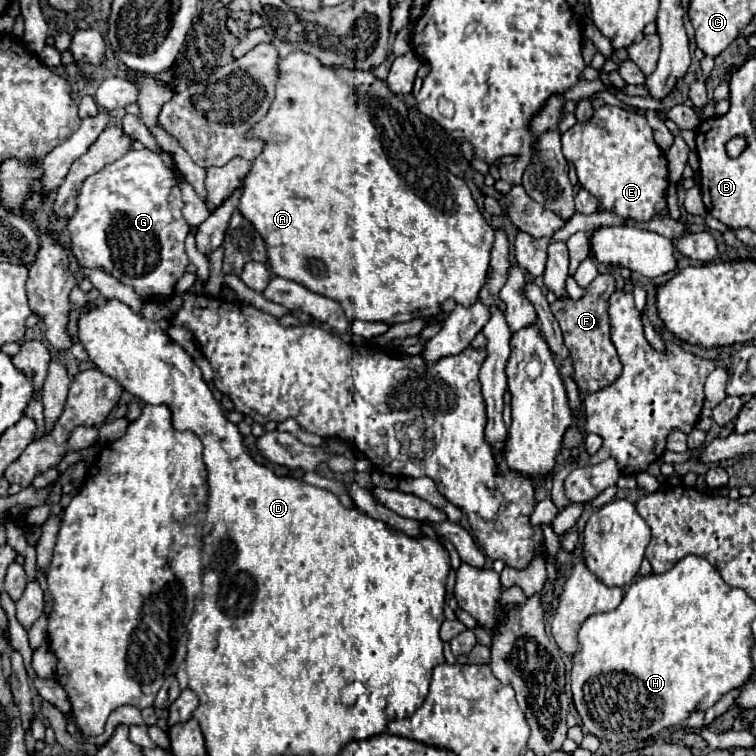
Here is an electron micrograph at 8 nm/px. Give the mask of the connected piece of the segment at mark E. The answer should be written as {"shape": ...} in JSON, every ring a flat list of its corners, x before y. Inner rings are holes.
{"shape":[[604,105,594,111,592,119,588,119,586,123,576,123,562,135,562,153,568,163,574,163,580,185,600,201,600,209,610,209,634,221,648,221,654,213,668,215,666,197,664,197,664,191,668,187,666,157,660,151,660,147,654,143,652,129,646,117,638,113,630,113,622,107]]}

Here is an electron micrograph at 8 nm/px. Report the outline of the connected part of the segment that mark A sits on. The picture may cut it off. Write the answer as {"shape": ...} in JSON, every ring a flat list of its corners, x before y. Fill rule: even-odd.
{"shape":[[294,51,286,59,278,61,276,97,266,117,258,121,250,133,264,143,264,149,252,161,252,167,242,181,242,197,238,201,238,211,256,227,256,231,266,241,268,263,274,275,296,281,324,297,336,299,344,307,348,319,384,321,390,325,424,315,428,319,434,319,434,315,440,311,440,303,446,299,454,299,460,305,472,305,478,299,478,291,482,289,490,267,494,229,484,221,468,185,452,173,438,173,436,161,422,157,424,149,420,147,420,141,408,119,408,107,396,93,392,93,386,81,378,79,372,71,326,67,314,55]]}

